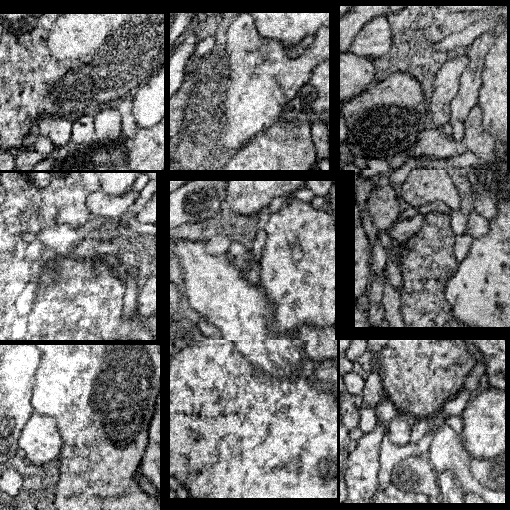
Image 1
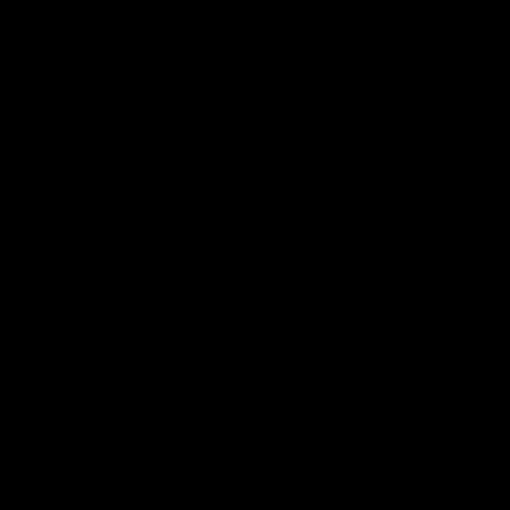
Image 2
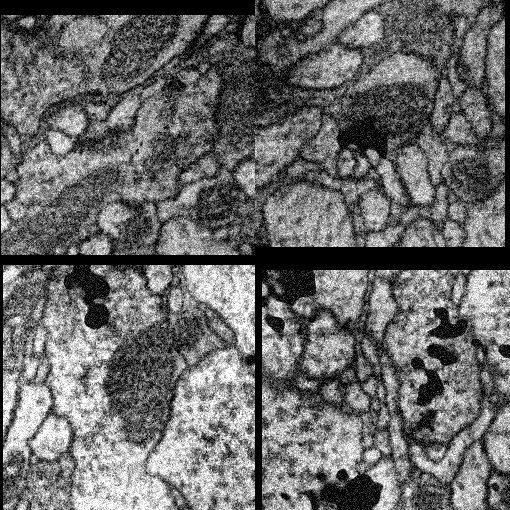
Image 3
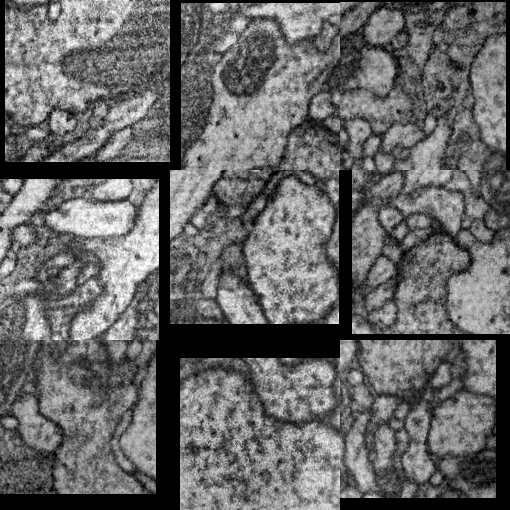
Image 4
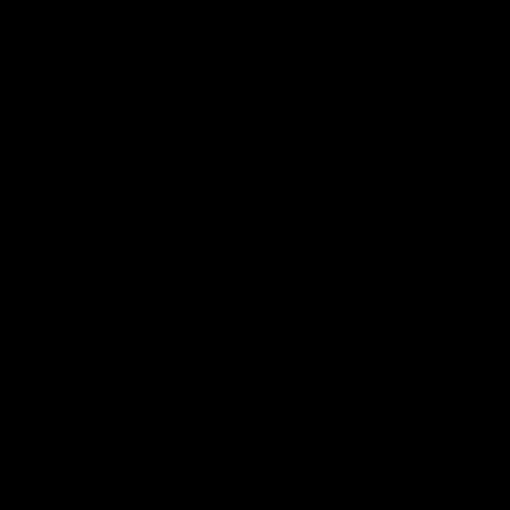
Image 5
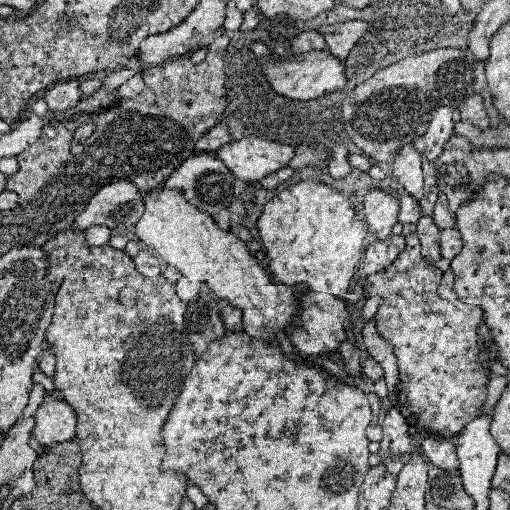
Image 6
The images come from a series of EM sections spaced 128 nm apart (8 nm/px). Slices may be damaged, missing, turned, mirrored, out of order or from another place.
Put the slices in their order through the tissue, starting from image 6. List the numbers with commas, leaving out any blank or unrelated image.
6, 3, 1, 4

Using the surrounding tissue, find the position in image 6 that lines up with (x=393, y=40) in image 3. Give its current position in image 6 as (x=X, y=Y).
(x=389, y=48)

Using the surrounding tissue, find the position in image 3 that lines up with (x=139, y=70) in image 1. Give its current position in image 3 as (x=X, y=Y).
(x=146, y=71)

